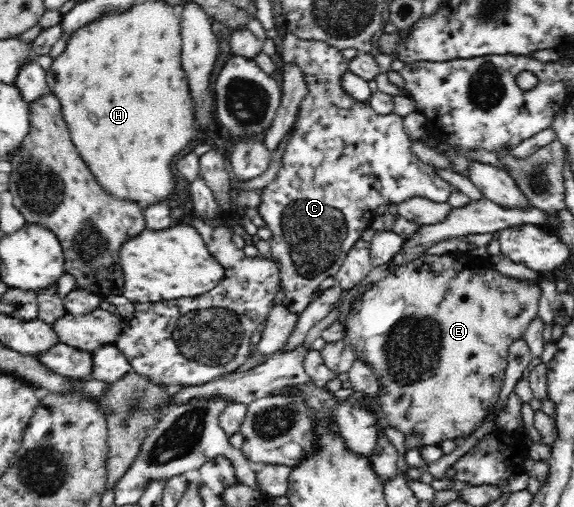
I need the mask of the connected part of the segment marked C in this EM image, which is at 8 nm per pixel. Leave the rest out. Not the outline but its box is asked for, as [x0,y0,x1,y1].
[257,31,453,317]

